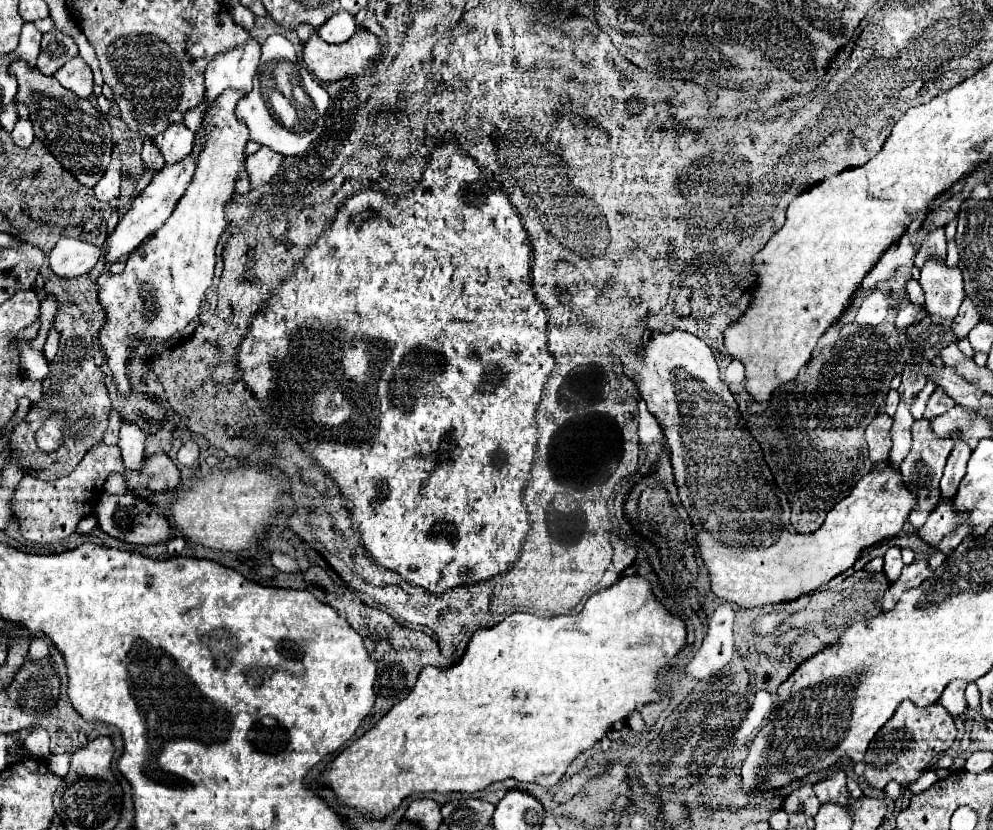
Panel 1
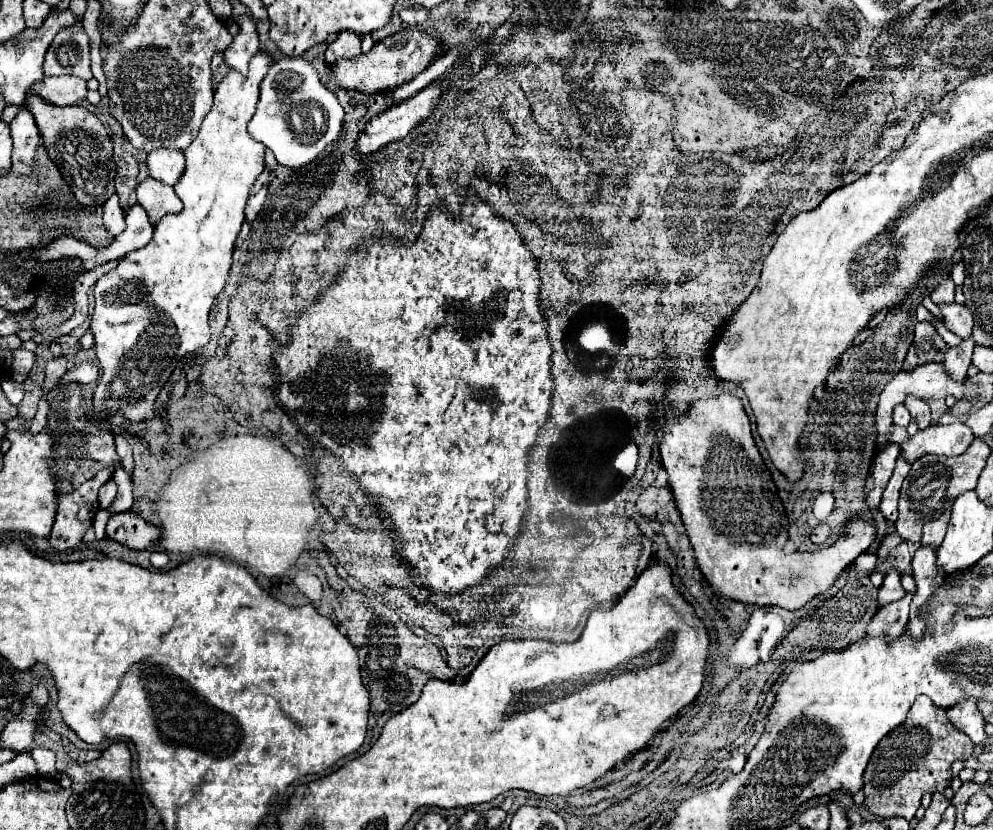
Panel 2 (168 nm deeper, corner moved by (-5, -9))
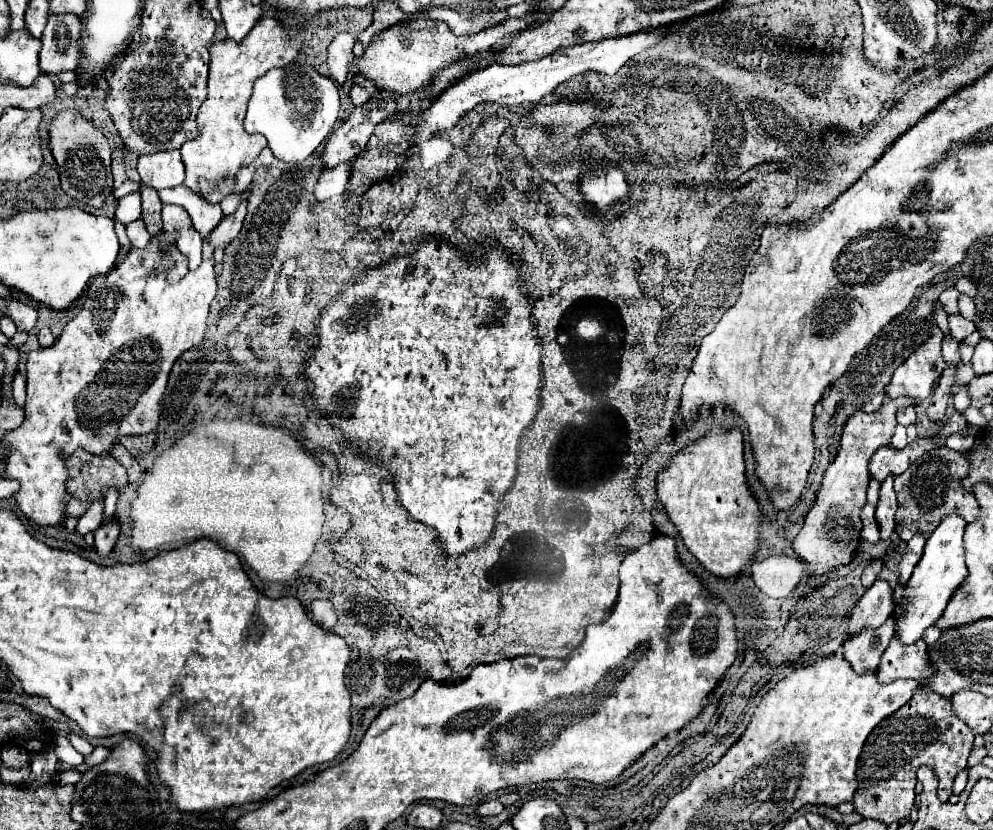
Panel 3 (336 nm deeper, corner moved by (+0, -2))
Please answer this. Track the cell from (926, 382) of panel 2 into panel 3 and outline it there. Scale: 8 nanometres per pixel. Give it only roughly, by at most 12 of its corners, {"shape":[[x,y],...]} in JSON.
{"shape":[[912,397],[854,413],[792,541],[822,575],[860,543],[870,457]]}

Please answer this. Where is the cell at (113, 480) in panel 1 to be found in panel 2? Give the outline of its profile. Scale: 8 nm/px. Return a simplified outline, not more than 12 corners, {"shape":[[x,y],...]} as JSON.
{"shape":[[97,511],[92,524],[97,540],[106,536],[105,527],[111,514]]}

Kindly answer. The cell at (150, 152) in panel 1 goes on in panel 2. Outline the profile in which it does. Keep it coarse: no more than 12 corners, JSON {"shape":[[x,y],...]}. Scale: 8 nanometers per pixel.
{"shape":[[139,182],[137,198],[153,224],[181,212],[181,200],[167,184]]}

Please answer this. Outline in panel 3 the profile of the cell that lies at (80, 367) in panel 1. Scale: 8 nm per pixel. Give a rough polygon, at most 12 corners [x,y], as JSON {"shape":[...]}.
{"shape":[[78,449],[66,457],[66,491],[96,501],[124,487],[126,469],[112,455]]}

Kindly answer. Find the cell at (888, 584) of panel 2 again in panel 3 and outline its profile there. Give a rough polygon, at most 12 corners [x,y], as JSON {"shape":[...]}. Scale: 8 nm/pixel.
{"shape":[[878,579],[854,607],[848,635],[882,625],[896,597]]}

